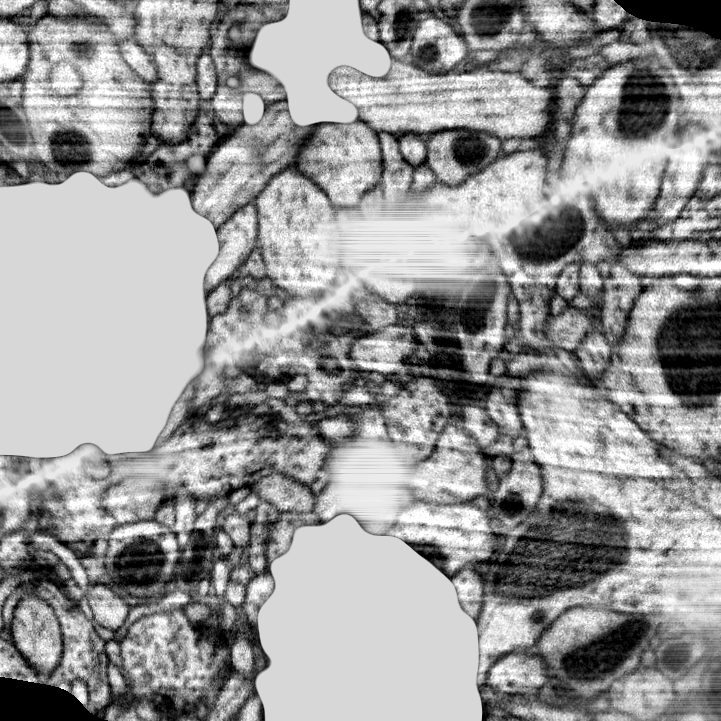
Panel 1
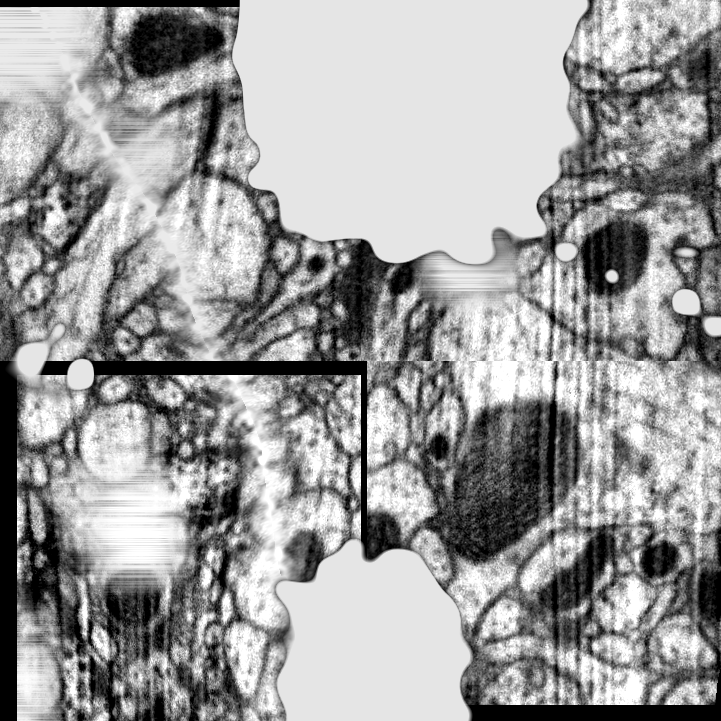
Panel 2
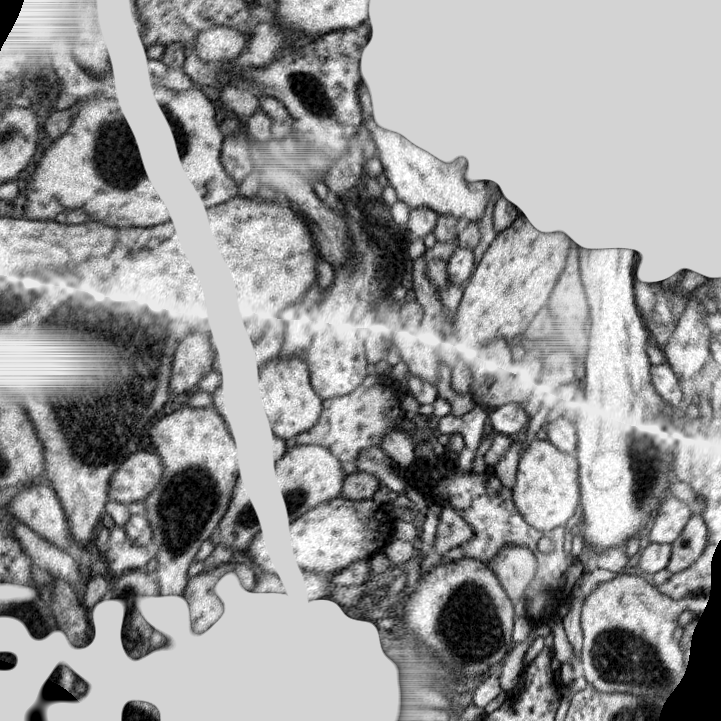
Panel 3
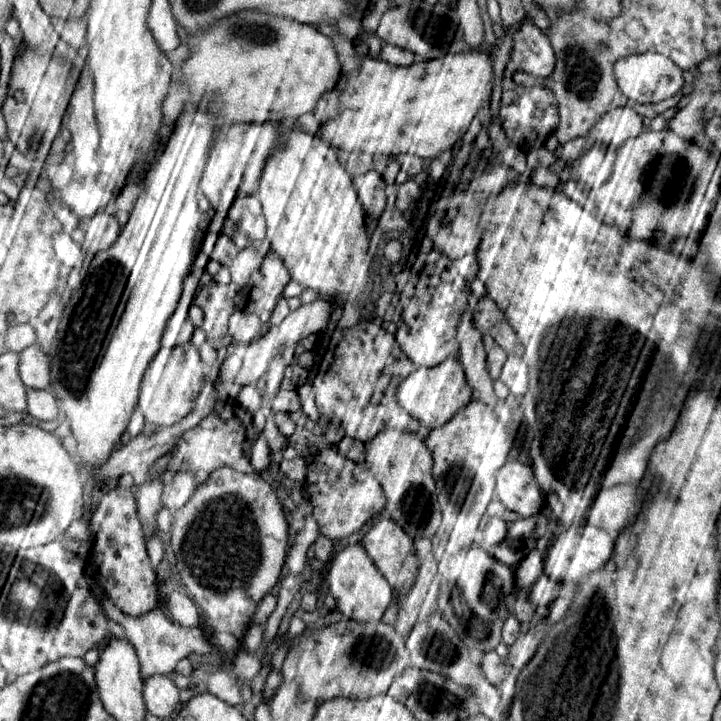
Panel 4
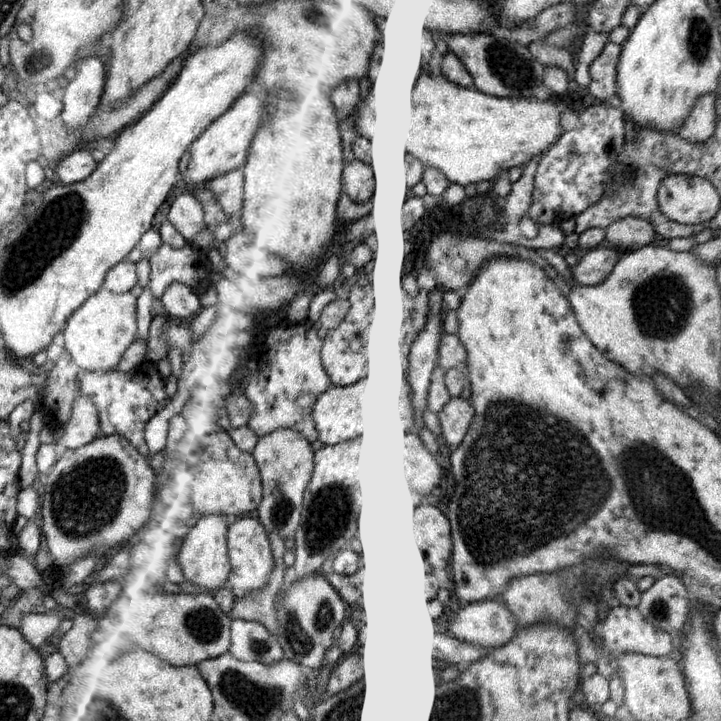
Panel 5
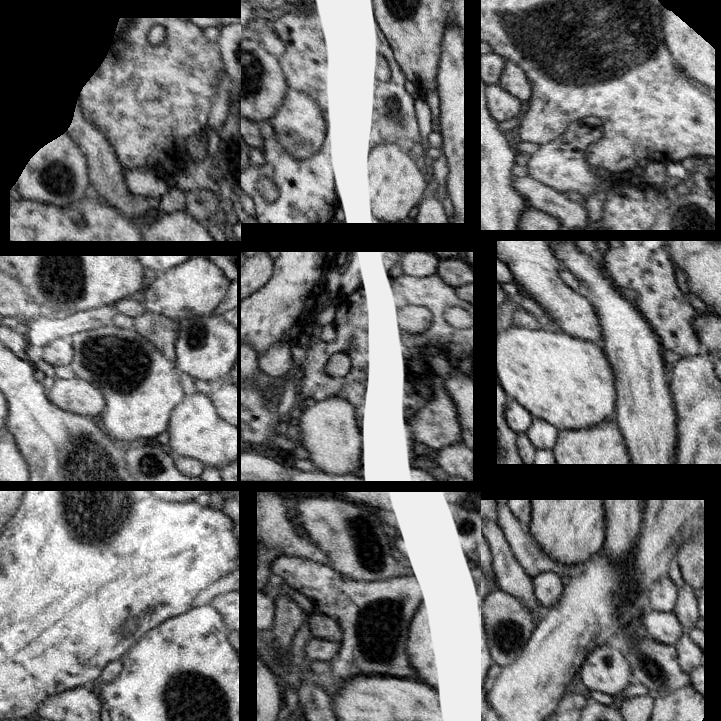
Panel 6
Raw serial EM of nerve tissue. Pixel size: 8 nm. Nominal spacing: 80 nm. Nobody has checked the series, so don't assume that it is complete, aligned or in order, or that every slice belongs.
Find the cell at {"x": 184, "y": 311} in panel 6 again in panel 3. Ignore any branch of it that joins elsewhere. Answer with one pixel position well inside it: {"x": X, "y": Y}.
{"x": 325, "y": 538}

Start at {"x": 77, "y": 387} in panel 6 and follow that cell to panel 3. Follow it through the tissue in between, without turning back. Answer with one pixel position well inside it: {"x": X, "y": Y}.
{"x": 134, "y": 480}

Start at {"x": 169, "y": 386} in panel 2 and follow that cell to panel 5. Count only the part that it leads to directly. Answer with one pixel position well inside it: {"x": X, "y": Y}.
{"x": 181, "y": 304}

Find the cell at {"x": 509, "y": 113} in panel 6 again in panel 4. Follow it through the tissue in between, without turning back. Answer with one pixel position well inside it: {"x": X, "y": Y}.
{"x": 34, "y": 363}

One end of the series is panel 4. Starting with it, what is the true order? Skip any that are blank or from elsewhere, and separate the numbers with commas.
4, 5, 3, 2, 1, 6

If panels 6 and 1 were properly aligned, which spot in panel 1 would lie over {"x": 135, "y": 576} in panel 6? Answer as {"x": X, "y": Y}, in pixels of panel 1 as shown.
{"x": 626, "y": 485}

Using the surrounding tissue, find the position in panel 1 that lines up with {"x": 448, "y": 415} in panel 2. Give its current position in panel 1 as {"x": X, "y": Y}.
{"x": 521, "y": 480}

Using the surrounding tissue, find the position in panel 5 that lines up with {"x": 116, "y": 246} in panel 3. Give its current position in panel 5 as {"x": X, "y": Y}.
{"x": 618, "y": 394}

